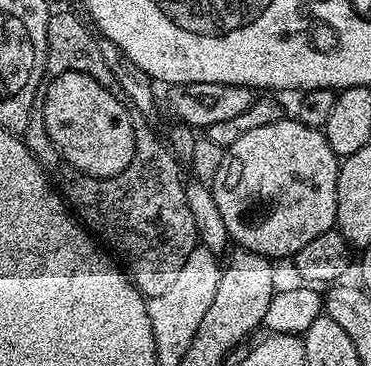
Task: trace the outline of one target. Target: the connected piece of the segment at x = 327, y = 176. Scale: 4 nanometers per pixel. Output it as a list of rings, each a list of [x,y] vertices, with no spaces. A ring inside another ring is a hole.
[[[283,116],[277,122],[243,132],[243,136],[228,143],[223,168],[219,168],[211,183],[215,204],[230,239],[237,242],[240,249],[263,254],[270,260],[292,259],[303,244],[336,227],[338,169],[337,153],[331,144],[327,144],[324,133],[318,127],[305,126],[292,117]]]

